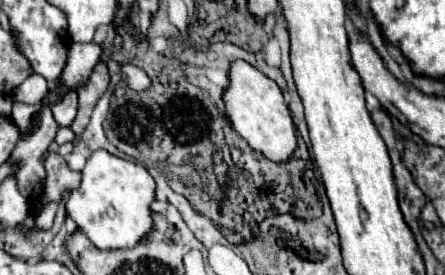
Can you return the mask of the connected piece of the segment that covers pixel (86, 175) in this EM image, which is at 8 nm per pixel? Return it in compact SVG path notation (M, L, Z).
M95 150L81 170L79 188L69 194L67 214L99 250L125 250L133 248L151 232L153 220L149 206L153 200L155 180L141 164L117 158L107 150Z

